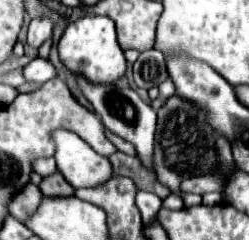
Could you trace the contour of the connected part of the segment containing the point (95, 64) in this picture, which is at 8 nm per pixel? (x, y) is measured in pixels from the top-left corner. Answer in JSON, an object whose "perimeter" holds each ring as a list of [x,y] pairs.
{"perimeter":[[[81,16],[79,20],[71,22],[59,44],[59,58],[67,70],[75,76],[85,76],[85,80],[93,84],[115,84],[121,76],[125,76],[125,56],[117,44],[115,24],[107,16]]]}

